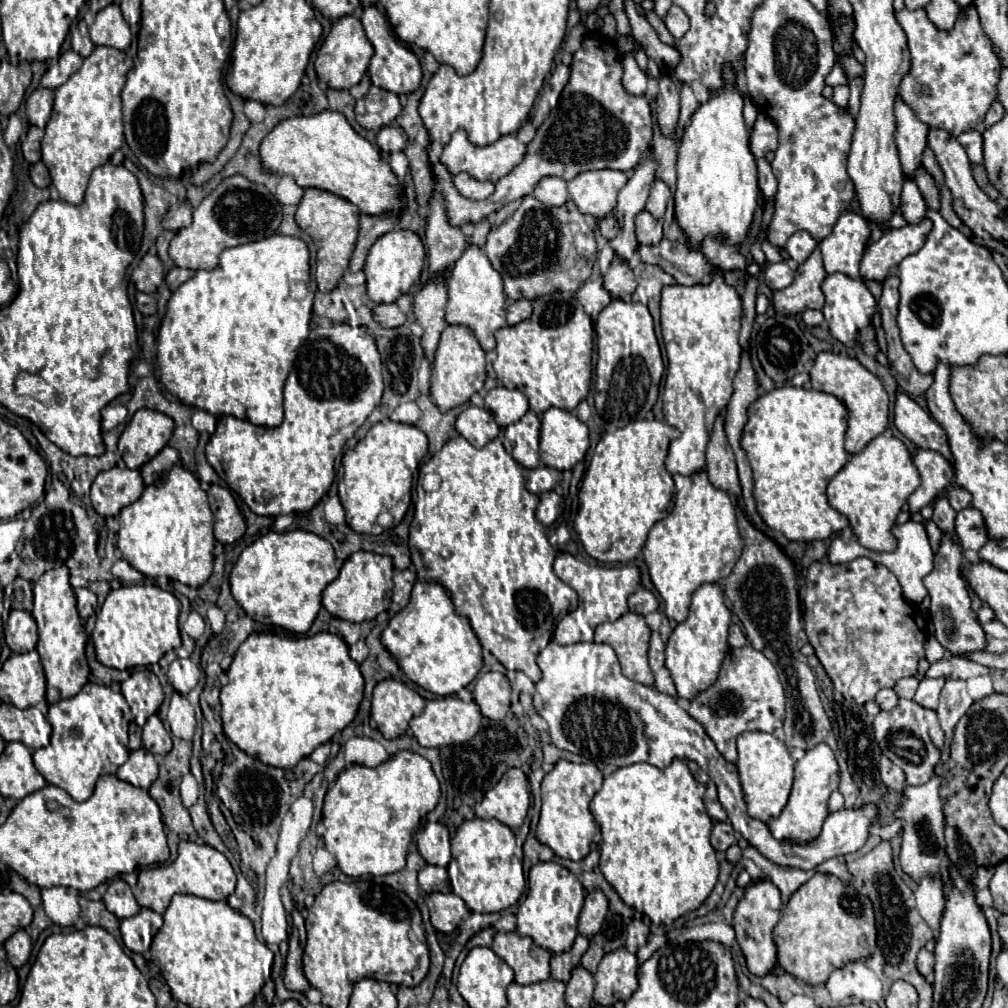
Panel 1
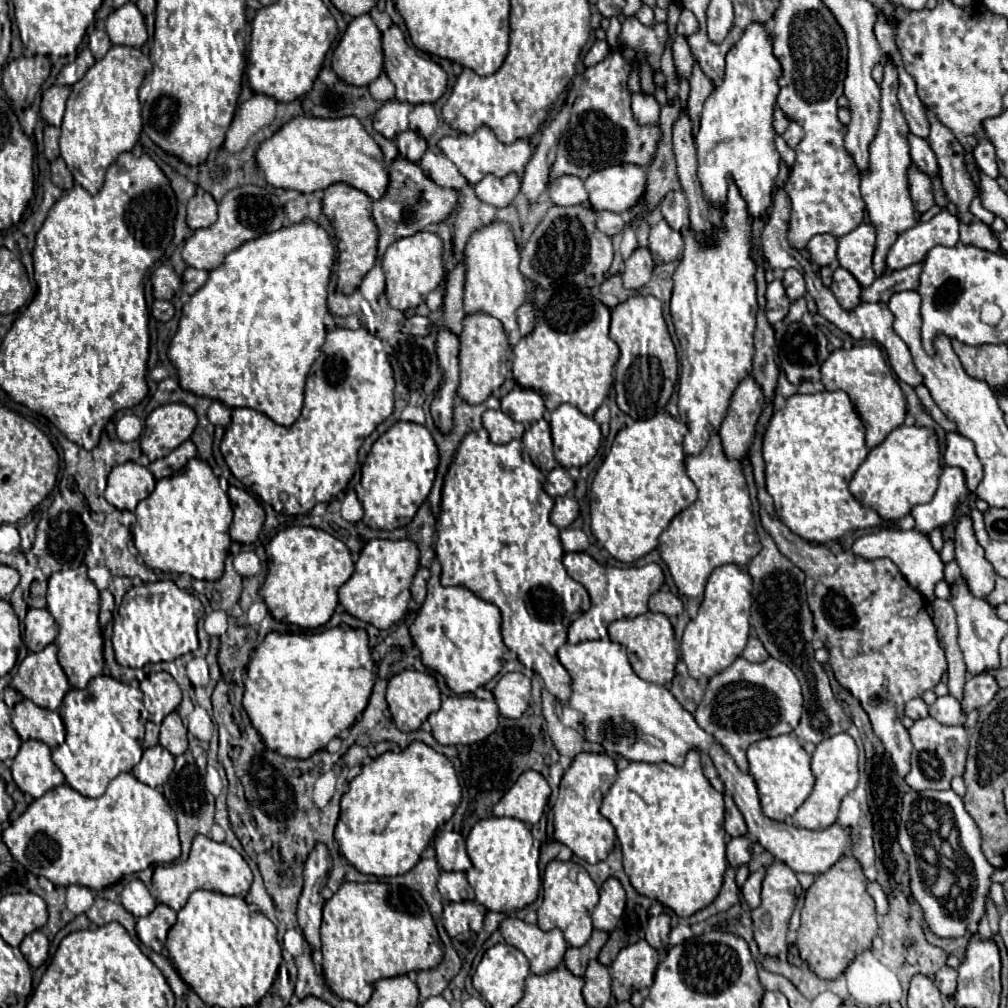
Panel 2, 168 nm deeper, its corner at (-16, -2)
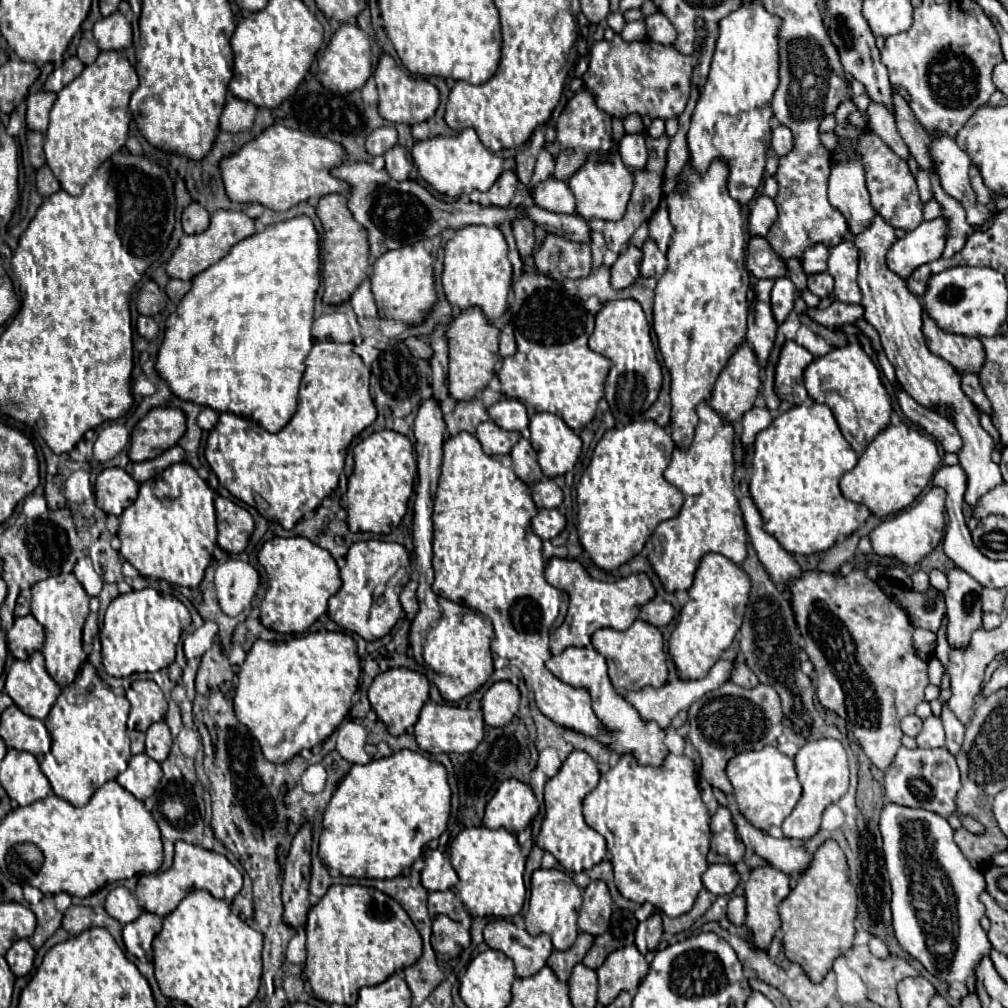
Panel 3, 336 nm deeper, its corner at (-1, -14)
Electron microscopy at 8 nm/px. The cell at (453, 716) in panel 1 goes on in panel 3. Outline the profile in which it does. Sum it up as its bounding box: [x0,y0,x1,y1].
[415,700,483,754]

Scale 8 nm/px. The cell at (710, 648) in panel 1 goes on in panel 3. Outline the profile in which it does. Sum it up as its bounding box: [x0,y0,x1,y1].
[669,552,751,678]

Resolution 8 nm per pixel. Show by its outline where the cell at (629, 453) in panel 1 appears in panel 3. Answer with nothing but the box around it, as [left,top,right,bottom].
[577,420,683,570]

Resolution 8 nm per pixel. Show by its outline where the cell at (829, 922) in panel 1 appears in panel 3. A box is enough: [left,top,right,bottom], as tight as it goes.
[779,840,857,982]

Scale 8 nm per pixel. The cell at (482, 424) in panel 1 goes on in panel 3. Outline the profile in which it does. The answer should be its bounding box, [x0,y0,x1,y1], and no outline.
[475,422,521,454]

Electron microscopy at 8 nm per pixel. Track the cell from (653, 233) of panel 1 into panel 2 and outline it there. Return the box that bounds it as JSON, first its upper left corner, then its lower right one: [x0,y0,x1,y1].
[650,220,682,264]

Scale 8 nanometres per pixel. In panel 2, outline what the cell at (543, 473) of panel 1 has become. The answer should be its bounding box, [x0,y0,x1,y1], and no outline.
[544,466,574,497]

